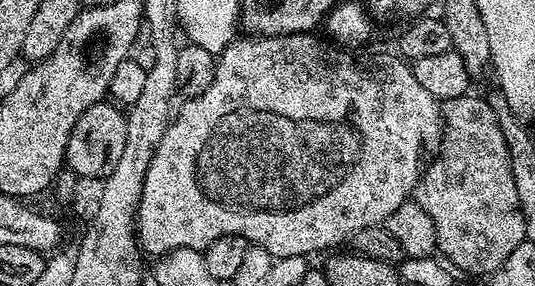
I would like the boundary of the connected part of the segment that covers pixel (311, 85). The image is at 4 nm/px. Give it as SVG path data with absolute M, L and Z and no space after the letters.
M308 32L277 36L239 36L218 55L213 84L209 84L209 88L205 88L205 92L197 97L186 99L180 110L178 107L165 136L161 136L161 144L157 144L157 152L153 152L149 170L145 172L139 211L135 213L135 232L142 253L144 250L147 254L162 256L181 248L204 251L209 244L213 244L213 240L221 236L241 236L248 244L267 250L272 259L312 256L318 250L330 251L332 248L342 247L339 245L342 242L344 245L345 240L350 239L361 228L386 223L390 214L397 212L397 208L401 208L401 204L414 195L425 166L423 153L427 146L434 147L443 137L443 111L439 99L429 96L429 92L421 88L410 65L398 53L355 54L359 52L322 37L319 39L317 35L318 33Z

